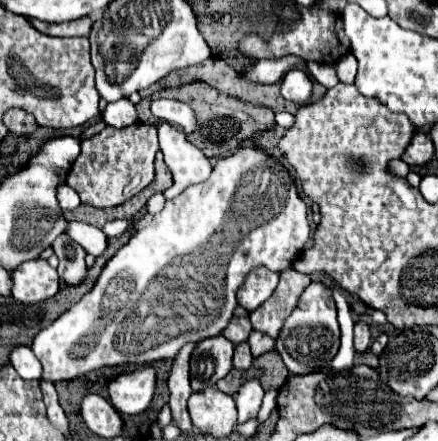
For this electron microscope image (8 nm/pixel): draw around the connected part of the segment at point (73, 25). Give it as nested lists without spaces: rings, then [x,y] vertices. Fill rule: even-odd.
[[[81,17],[75,21],[65,21],[65,23],[43,23],[37,19],[29,19],[29,23],[45,33],[45,35],[57,35],[57,37],[77,37],[77,35],[89,35],[91,31],[91,19],[89,17]]]

